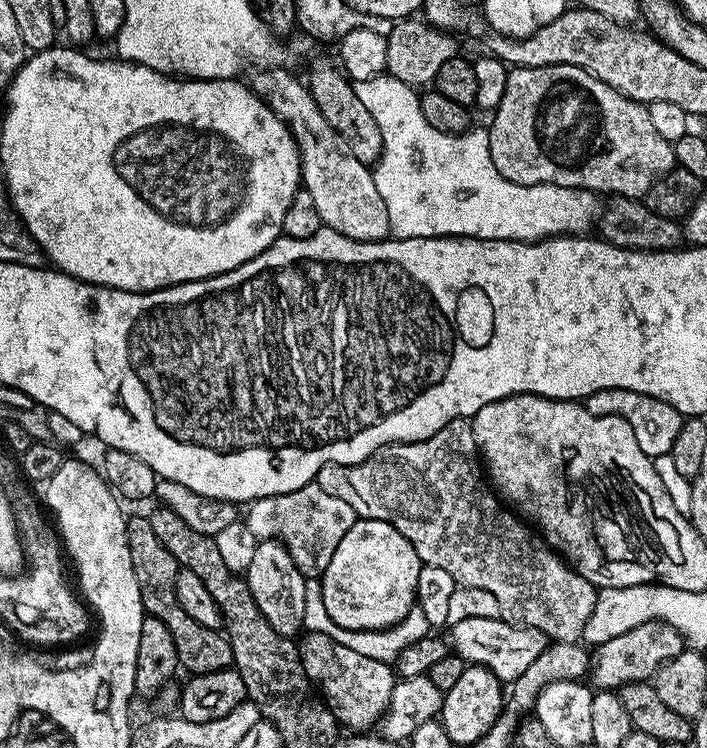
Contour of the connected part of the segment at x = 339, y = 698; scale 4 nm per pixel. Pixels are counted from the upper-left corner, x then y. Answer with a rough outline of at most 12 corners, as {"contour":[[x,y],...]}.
{"contour":[[307,631],[303,670],[341,727],[383,717],[396,674]]}

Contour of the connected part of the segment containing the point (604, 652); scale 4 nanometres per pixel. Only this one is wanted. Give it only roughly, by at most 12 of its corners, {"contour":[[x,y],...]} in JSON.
{"contour":[[661,620],[642,622],[595,649],[600,690],[651,681],[684,651]]}

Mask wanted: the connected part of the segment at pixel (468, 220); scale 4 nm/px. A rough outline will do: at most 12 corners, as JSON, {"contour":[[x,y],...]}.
{"contour":[[352,89],[378,122],[391,235],[593,231],[597,193],[502,178],[487,127],[434,129],[421,93]]}

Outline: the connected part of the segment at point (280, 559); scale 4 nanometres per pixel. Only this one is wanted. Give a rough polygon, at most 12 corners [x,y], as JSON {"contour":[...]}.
{"contour":[[261,540],[246,579],[278,634],[304,628],[307,579],[279,540]]}

